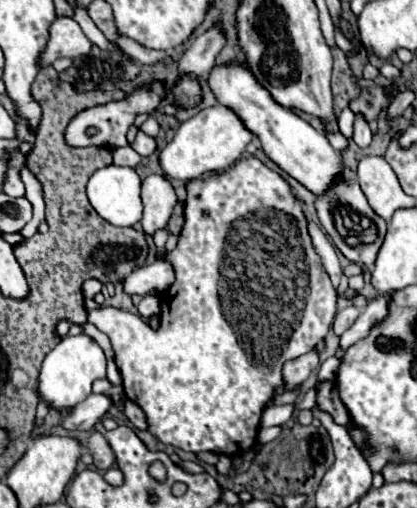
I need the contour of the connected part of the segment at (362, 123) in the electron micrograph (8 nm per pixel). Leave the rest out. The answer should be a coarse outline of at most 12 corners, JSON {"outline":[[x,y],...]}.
{"outline":[[361,115],[355,117],[353,141],[369,147],[373,133]]}

